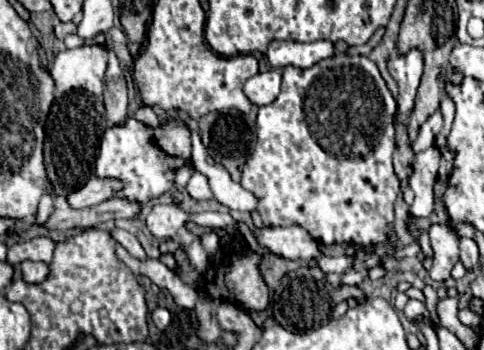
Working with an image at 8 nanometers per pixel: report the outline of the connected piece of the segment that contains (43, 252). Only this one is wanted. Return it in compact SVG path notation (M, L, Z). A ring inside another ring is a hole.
M32 238L28 242L14 244L8 250L8 262L18 264L22 260L40 260L40 262L50 264L54 248L56 248L56 242L50 238Z

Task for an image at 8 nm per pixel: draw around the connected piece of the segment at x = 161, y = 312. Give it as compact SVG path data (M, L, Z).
M156 308L152 312L152 320L160 330L166 330L170 326L170 312L166 308Z

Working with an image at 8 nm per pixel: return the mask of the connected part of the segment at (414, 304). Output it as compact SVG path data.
M408 300L406 308L404 308L404 314L406 314L406 318L412 320L412 322L416 322L418 316L428 316L426 306L424 306L424 302L420 302L420 300Z

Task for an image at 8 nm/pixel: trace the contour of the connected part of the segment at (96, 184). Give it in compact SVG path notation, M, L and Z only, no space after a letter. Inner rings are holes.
M90 178L80 190L74 190L72 194L66 196L70 208L86 208L92 204L100 204L120 188L122 184L116 180L106 180L106 178Z

